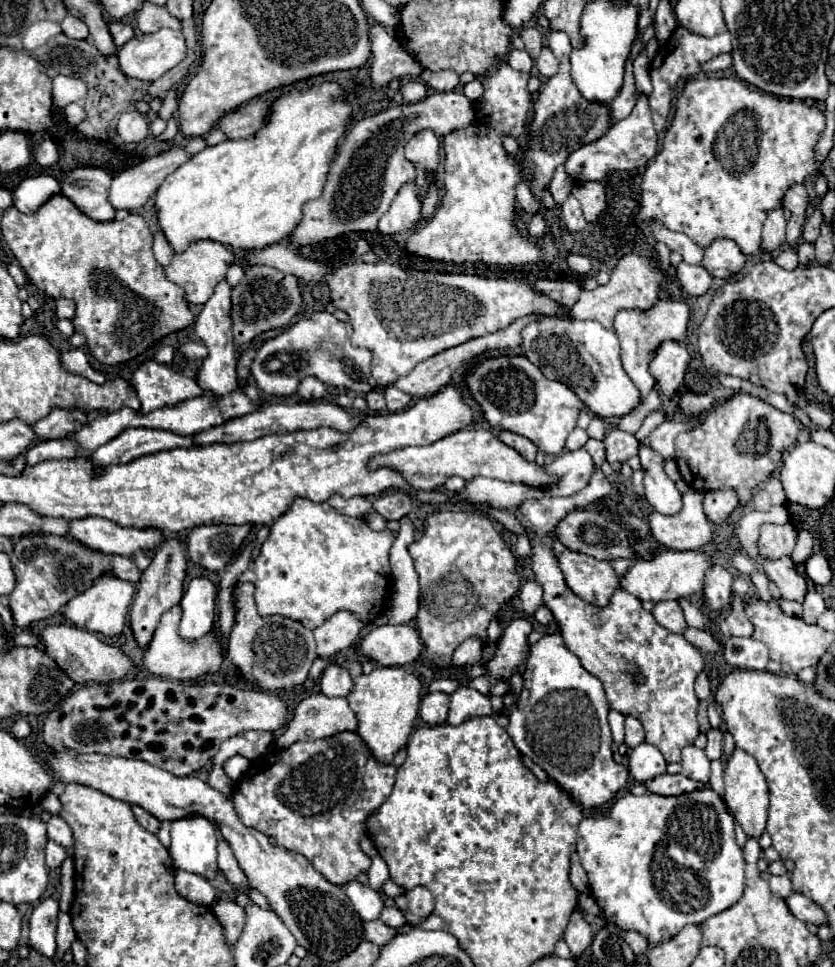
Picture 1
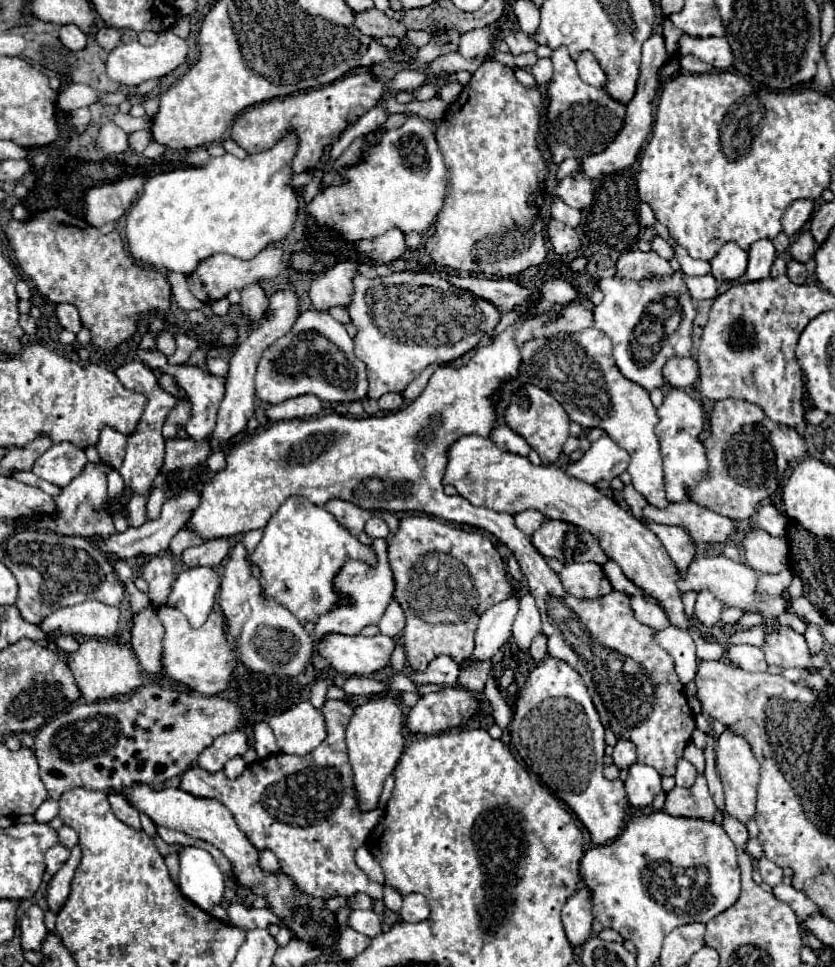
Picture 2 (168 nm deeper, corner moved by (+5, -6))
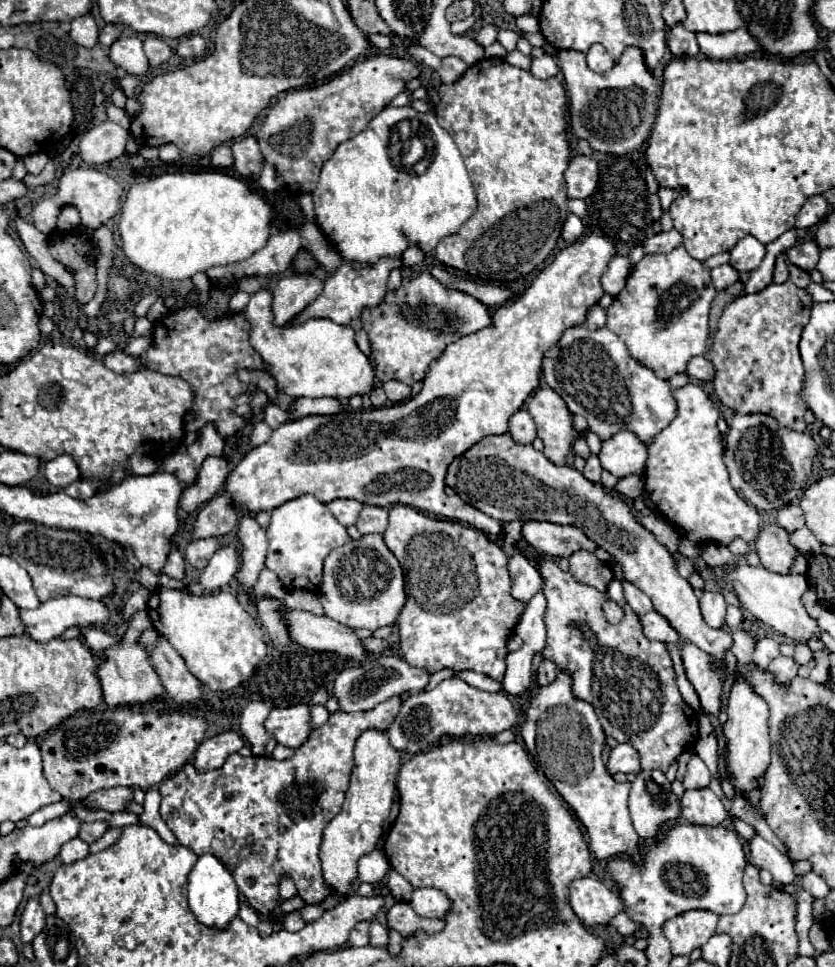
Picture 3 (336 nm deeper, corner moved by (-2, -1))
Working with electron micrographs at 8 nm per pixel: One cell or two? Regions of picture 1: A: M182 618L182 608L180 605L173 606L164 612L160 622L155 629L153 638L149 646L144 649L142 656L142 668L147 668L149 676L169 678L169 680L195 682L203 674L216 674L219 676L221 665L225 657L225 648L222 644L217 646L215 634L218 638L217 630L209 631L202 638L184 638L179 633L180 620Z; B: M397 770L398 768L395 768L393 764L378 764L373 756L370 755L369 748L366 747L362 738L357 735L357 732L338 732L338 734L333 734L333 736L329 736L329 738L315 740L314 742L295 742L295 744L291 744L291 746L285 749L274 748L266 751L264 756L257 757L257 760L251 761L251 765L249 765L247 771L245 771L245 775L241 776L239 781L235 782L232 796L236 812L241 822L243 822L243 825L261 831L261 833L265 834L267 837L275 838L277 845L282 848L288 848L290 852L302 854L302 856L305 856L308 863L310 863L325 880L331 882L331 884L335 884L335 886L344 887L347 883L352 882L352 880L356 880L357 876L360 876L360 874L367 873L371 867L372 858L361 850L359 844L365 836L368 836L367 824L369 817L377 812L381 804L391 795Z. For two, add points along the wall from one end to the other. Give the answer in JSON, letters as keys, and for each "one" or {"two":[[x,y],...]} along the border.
{"A":"one","B":"one"}

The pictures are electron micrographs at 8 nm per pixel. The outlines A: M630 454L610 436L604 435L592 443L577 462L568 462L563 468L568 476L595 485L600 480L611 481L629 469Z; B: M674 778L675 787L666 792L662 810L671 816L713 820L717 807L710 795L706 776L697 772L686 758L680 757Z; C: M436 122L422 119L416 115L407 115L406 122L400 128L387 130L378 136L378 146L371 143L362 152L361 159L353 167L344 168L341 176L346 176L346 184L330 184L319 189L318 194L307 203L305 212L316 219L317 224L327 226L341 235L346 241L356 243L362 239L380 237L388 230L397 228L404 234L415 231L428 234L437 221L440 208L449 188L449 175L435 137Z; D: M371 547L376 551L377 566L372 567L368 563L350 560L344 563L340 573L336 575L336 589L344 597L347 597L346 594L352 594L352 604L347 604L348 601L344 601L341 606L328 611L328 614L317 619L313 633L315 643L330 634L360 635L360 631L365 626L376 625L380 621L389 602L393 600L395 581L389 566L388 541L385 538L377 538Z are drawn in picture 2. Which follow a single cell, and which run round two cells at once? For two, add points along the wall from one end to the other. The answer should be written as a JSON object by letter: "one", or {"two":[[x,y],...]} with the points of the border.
{"A":"one","B":{"two":[[699,773],[689,787],[675,786]]},"C":"one","D":"one"}

